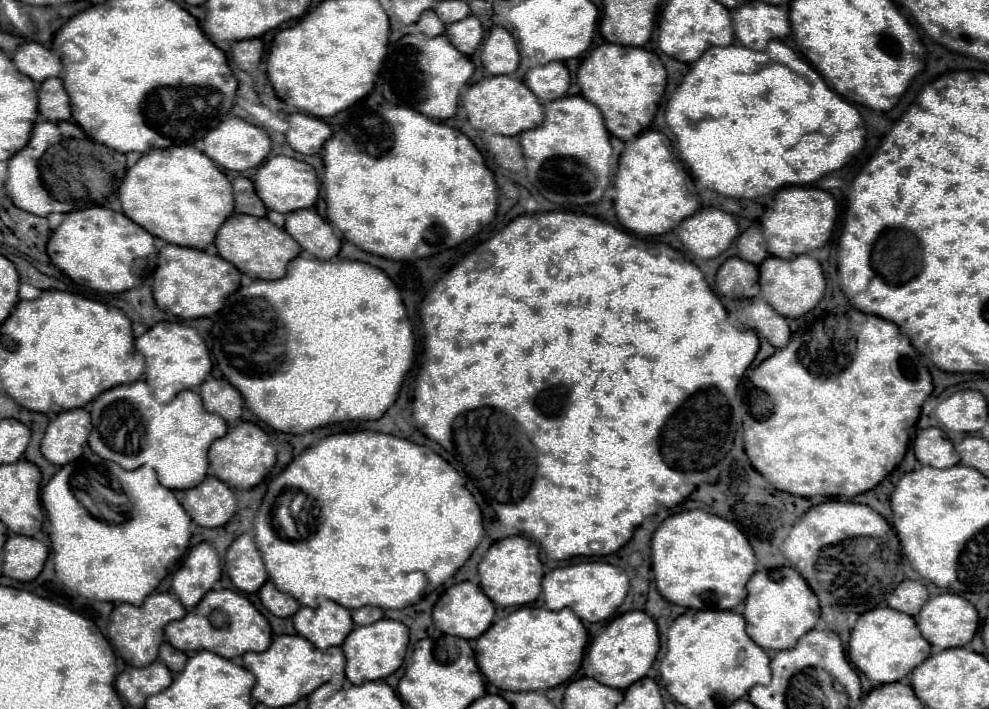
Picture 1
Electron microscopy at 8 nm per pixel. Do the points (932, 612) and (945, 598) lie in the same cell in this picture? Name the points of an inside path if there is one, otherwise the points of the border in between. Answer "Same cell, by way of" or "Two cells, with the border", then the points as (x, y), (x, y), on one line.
Same cell, by way of (934, 606)

